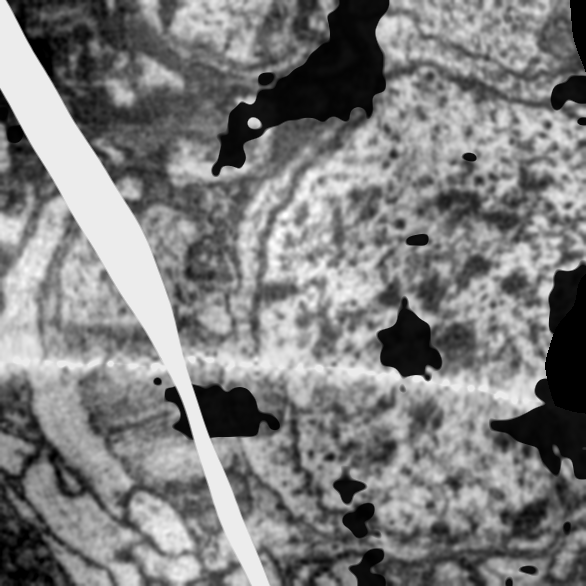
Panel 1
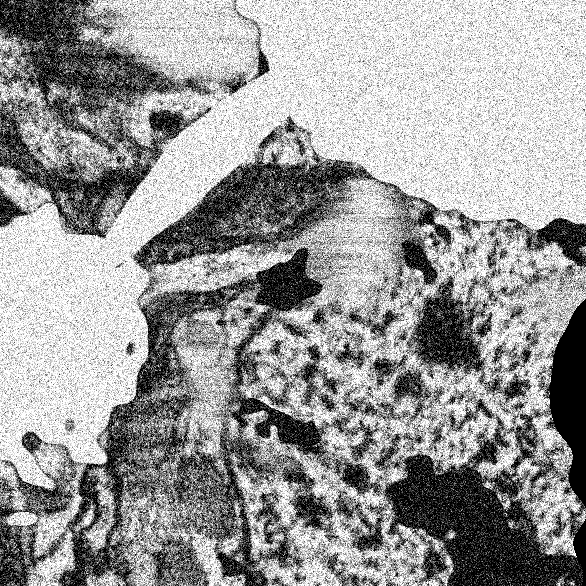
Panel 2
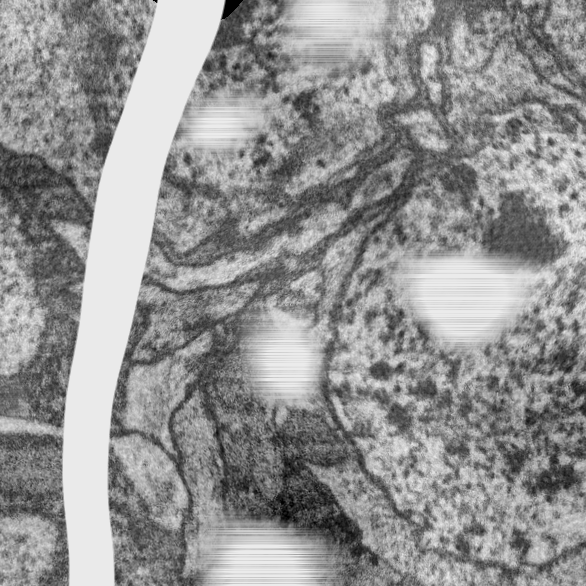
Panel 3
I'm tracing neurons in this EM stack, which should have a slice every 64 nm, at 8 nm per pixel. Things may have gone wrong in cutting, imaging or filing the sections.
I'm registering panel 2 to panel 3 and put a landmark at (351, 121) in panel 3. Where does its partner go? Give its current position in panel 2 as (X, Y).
(306, 176)

